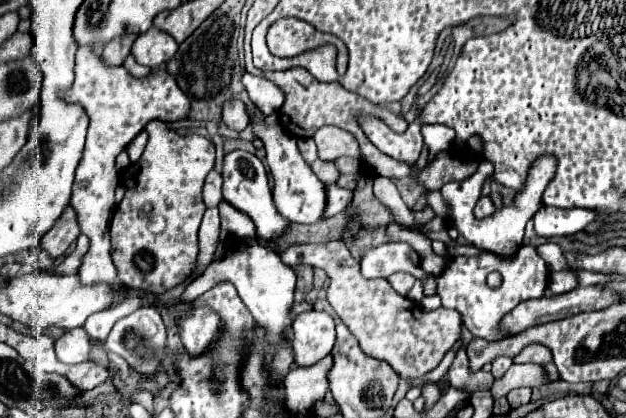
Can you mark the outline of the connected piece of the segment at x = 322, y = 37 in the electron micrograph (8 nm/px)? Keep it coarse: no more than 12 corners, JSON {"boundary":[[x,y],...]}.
{"boundary":[[293,17],[267,33],[275,57],[295,57],[321,45],[337,47],[337,73],[348,65],[343,41]]}

